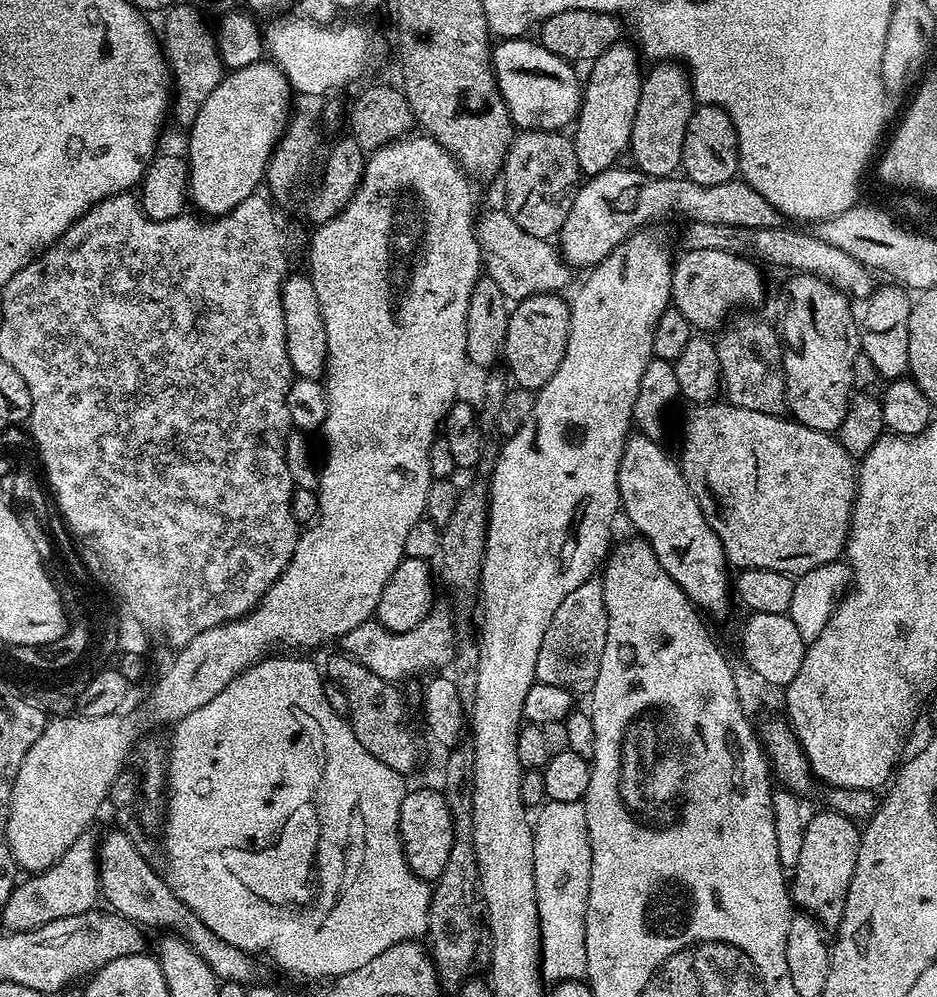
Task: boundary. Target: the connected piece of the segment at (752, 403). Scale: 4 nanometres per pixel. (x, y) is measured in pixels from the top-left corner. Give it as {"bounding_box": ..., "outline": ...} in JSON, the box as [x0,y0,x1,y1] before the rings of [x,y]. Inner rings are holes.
{"bounding_box":[714,316,786,415],"outline":[[[739,316],[729,319],[719,333],[721,336],[714,340],[723,395],[728,395],[727,403],[742,406],[742,410],[781,415],[786,408],[785,347],[781,333],[777,329],[775,332],[760,316]]]}

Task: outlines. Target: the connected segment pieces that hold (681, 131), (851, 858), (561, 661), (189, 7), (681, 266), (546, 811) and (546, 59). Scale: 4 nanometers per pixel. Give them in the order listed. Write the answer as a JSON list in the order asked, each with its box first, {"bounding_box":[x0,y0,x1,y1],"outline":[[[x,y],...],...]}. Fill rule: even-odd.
[{"bounding_box":[630,62,694,176],"outline":[[[660,62],[651,73],[645,75],[642,94],[638,98],[638,114],[634,118],[634,130],[630,134],[630,151],[636,168],[647,176],[671,176],[680,168],[682,142],[686,138],[686,126],[692,117],[694,97],[692,82],[687,71],[676,62]]]},{"bounding_box":[790,811,861,930],"outline":[[[823,811],[807,817],[802,848],[790,876],[790,891],[792,903],[801,913],[813,916],[825,929],[835,930],[840,927],[846,910],[846,894],[858,862],[861,829],[850,817]]]},{"bounding_box":[537,578,607,694],"outline":[[[598,578],[587,580],[558,606],[550,620],[549,629],[542,638],[542,647],[538,650],[537,681],[544,685],[562,686],[574,694],[591,693],[601,668],[607,625],[603,581]]]},{"bounding_box":[162,3,226,130],"outline":[[[173,3],[163,16],[162,47],[170,73],[170,116],[171,119],[176,119],[176,124],[181,130],[187,130],[192,127],[194,118],[198,118],[202,102],[206,102],[206,98],[214,94],[214,86],[218,86],[218,82],[224,80],[226,69],[218,54],[213,25],[209,17],[197,8],[195,3]]]},{"bounding_box":[671,250,764,329],"outline":[[[684,250],[672,266],[671,303],[692,323],[693,329],[719,329],[743,304],[756,304],[764,296],[764,280],[749,257],[726,250]]]},{"bounding_box":[534,800,592,981],"outline":[[[548,800],[535,817],[534,882],[540,919],[540,967],[545,981],[584,980],[586,966],[586,906],[590,894],[592,847],[581,802]]]},{"bounding_box":[492,38,582,132],"outline":[[[504,38],[492,49],[492,72],[496,75],[498,90],[506,102],[508,112],[512,116],[513,125],[517,129],[544,129],[550,132],[560,132],[567,129],[580,113],[582,101],[582,80],[576,77],[571,63],[563,60],[558,54],[550,54],[535,39]]]}]

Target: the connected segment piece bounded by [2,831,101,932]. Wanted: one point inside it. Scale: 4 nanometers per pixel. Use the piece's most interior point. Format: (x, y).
(72, 886)

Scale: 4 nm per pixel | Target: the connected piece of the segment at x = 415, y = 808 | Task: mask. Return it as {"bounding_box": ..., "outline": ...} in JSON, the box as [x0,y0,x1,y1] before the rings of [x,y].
{"bounding_box":[400,788,454,882],"outline":[[[420,788],[417,792],[405,791],[400,811],[400,841],[404,847],[404,857],[414,875],[421,880],[435,882],[446,867],[451,844],[454,842],[450,807],[443,791]]]}

